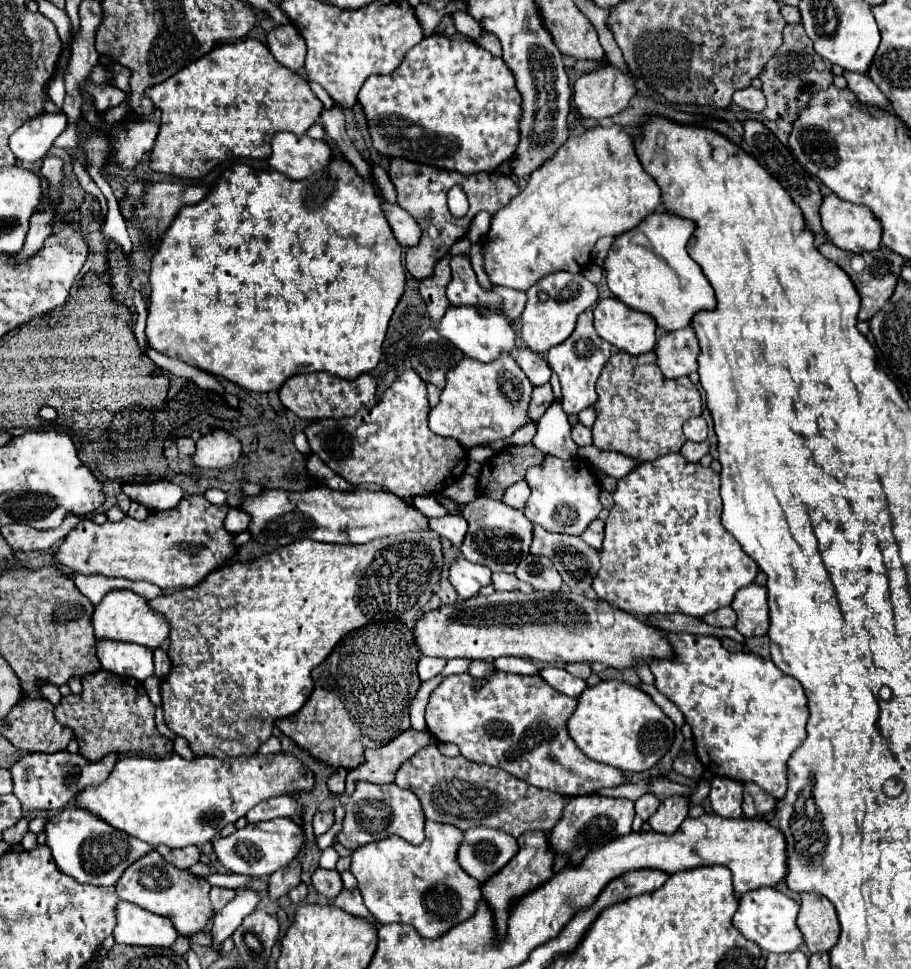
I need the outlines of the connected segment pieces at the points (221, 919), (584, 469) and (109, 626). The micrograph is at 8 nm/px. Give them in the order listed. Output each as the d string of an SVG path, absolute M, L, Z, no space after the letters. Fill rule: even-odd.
M239 889L237 895L213 917L213 949L219 951L219 945L233 935L233 931L241 925L241 921L253 913L257 909L257 905L261 903L261 893L255 889Z
M547 455L541 465L533 465L527 469L525 481L531 487L531 495L527 499L523 513L531 523L537 523L547 531L581 535L603 509L599 501L601 485L589 461L583 461L583 459L563 461L559 457Z
M121 589L121 591L109 591L99 605L95 605L93 613L93 627L95 627L95 637L97 639L113 639L113 641L129 641L137 643L149 649L159 649L161 643L169 641L169 631L171 625L169 621L157 613L149 601L133 591Z

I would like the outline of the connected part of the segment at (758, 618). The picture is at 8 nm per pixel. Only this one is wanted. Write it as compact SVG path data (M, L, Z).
M753 583L745 589L741 589L731 607L733 611L737 613L737 631L743 635L743 637L761 637L767 633L769 629L769 615L767 615L767 621L765 621L765 605L767 605L767 599L765 599L767 591L765 587Z

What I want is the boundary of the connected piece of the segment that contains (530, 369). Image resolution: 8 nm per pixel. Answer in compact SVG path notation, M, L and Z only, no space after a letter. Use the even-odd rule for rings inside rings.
M519 349L515 361L517 361L517 365L523 369L523 373L529 377L529 381L535 387L549 381L551 369L549 369L547 361L543 357L539 357L537 353L533 353L531 349Z

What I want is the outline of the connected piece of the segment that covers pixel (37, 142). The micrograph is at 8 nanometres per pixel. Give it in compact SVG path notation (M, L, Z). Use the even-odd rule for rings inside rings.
M41 113L27 119L11 137L9 147L19 161L35 163L43 159L55 139L67 127L67 115L59 113Z

